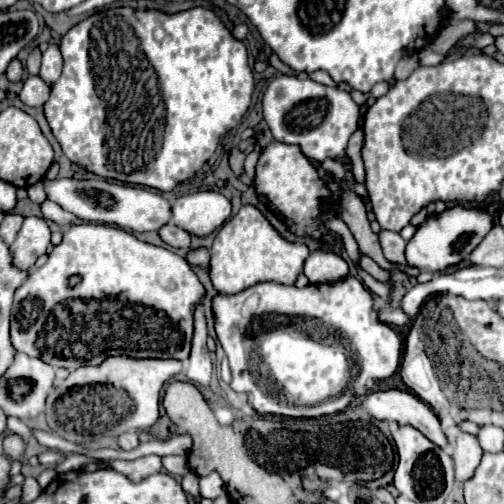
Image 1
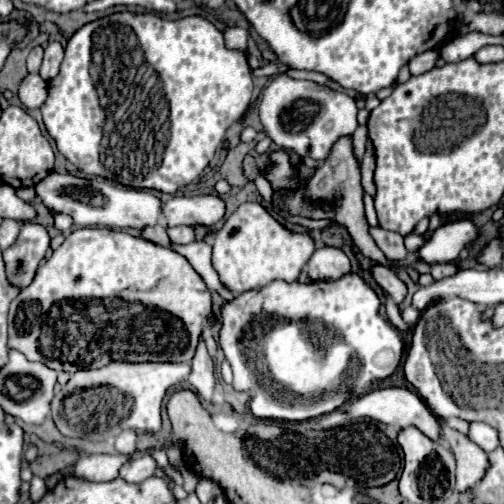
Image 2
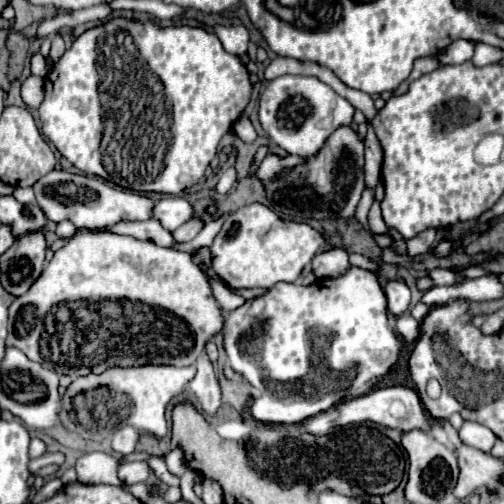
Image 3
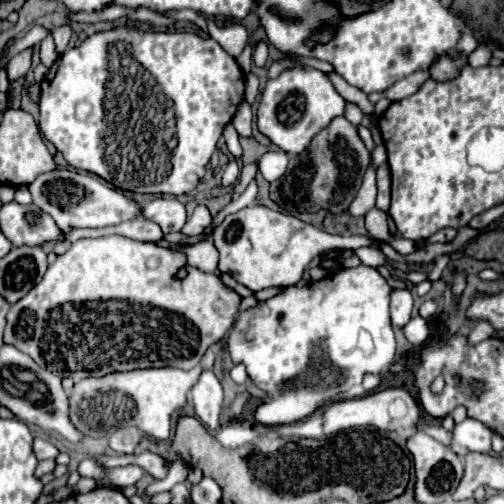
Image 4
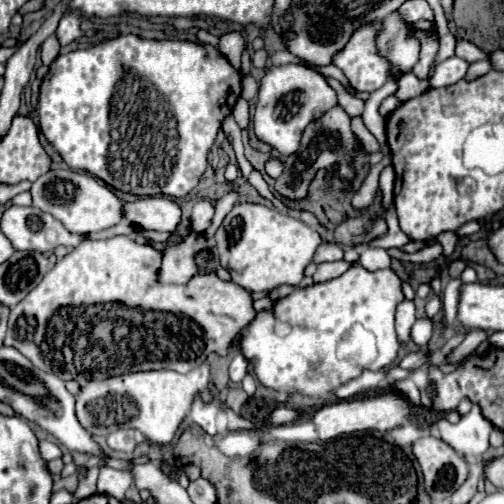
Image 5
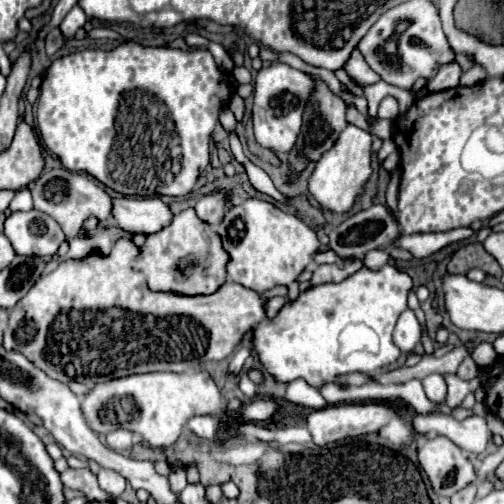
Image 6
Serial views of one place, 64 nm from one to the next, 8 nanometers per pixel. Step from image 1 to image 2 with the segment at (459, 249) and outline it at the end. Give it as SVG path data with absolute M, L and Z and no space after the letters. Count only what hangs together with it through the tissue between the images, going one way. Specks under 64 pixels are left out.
M470 218L448 220L442 224L434 236L416 252L428 264L434 262L452 262L460 256L462 248L470 248L478 238L478 230Z

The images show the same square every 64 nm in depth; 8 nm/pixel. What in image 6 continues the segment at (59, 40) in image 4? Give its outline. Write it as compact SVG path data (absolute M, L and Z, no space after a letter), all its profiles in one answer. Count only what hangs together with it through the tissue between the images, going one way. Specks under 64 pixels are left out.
M74 6L74 8L66 14L66 18L62 20L60 30L62 30L62 34L64 34L66 38L72 38L74 32L76 32L78 28L84 26L84 22L86 22L86 14L84 14L84 10L82 10L80 6Z

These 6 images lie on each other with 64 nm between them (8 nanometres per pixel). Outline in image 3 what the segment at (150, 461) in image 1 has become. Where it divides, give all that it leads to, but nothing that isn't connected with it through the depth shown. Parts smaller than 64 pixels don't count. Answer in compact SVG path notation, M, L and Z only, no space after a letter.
M144 460L140 462L126 462L118 468L118 478L124 482L124 484L136 484L136 482L144 482L150 474L150 468Z

